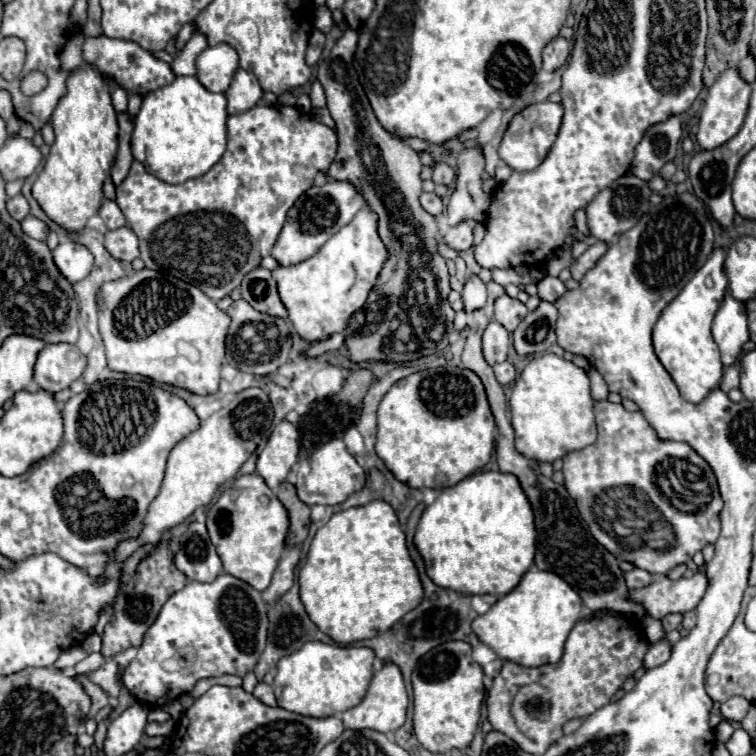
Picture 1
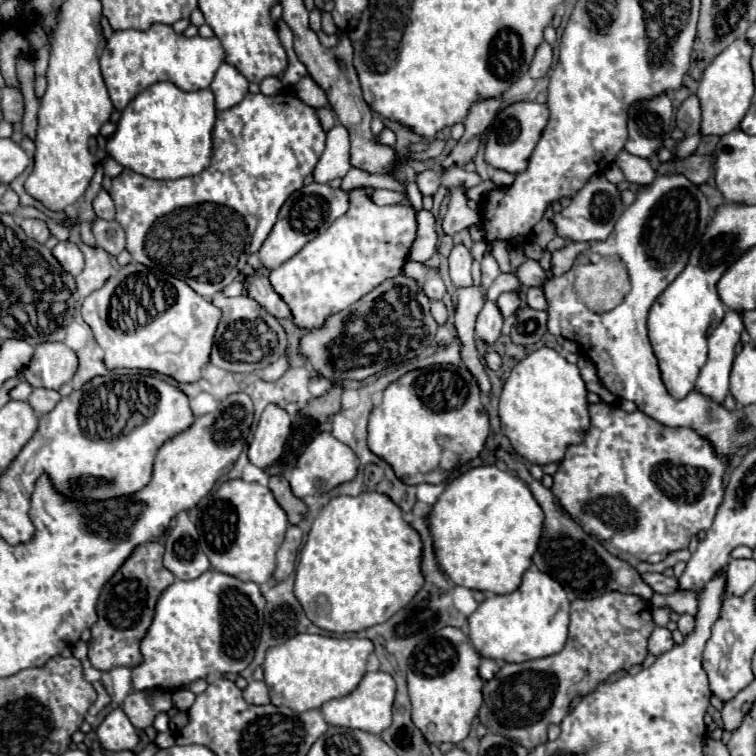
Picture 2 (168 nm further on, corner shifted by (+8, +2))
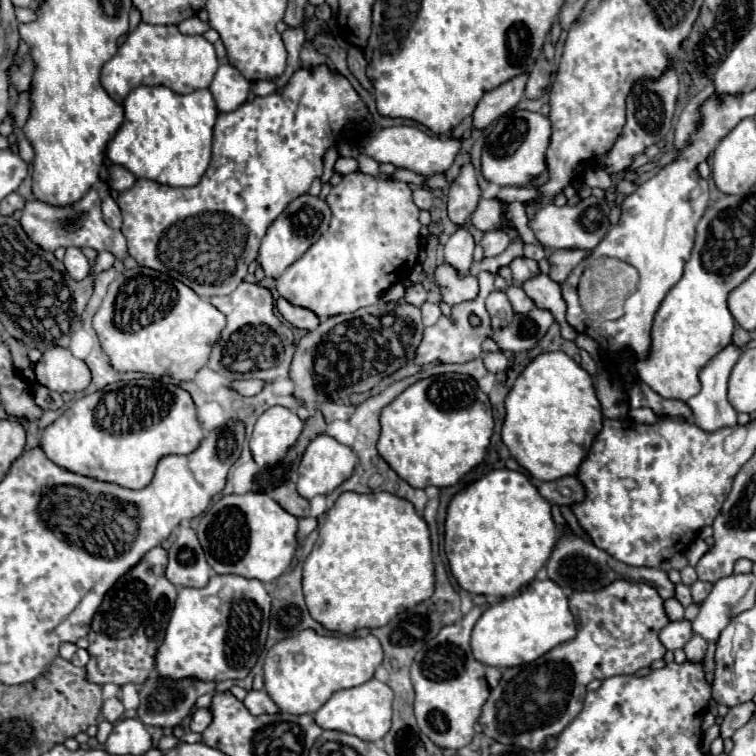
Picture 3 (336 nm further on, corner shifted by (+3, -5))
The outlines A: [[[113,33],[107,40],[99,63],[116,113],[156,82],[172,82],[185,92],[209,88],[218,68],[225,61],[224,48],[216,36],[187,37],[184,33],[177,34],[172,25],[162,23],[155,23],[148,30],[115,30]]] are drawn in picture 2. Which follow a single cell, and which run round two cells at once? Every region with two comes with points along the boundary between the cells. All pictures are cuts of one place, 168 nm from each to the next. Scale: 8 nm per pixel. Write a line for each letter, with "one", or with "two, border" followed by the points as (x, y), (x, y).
A: one

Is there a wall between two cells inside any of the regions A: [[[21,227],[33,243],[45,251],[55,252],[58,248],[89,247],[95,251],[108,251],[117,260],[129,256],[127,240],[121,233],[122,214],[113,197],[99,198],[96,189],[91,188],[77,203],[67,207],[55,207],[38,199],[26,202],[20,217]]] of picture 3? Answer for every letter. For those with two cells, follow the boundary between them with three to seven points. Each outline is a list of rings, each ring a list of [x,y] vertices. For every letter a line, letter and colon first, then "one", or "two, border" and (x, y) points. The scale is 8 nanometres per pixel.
A: two, border (102, 201), (102, 218), (112, 228), (119, 229)

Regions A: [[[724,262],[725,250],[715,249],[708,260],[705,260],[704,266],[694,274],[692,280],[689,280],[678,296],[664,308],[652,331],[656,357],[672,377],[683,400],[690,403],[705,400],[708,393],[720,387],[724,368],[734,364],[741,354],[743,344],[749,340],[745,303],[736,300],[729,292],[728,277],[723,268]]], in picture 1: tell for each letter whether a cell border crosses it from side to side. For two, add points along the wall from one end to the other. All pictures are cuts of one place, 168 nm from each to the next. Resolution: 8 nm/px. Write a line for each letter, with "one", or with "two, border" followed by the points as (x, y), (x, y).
A: two, border (727, 287), (721, 297), (710, 327), (711, 336), (720, 352), (721, 362), (725, 366)

